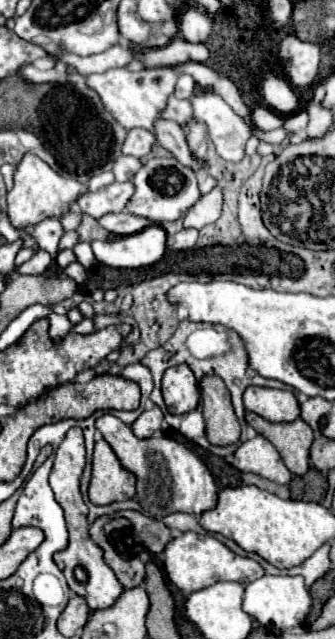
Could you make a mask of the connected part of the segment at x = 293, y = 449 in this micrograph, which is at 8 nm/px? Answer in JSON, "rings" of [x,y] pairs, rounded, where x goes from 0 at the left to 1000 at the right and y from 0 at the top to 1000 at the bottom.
{"rings":[[[734,645],[734,660],[830,701],[854,732],[872,742],[901,745],[919,739],[937,676],[901,654],[884,654],[878,660],[818,664],[758,645]]]}

